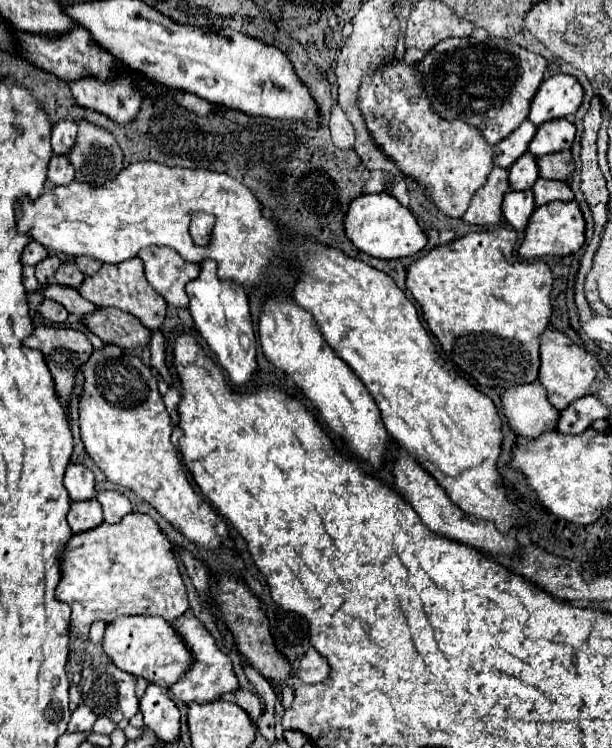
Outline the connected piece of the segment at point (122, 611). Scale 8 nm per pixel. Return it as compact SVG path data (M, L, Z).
M131 512L125 516L119 524L107 524L103 522L93 532L81 532L75 534L65 552L63 552L63 570L61 570L61 582L57 586L57 600L67 602L71 606L71 630L87 636L89 626L93 620L101 618L105 622L111 622L119 616L135 616L135 614L149 614L149 616L161 616L167 622L173 622L179 618L187 608L187 592L181 578L181 572L177 568L177 560L173 554L173 546L167 536L159 530L157 522L147 514Z

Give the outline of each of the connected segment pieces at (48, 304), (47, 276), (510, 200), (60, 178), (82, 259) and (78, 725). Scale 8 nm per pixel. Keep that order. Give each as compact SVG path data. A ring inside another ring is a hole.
M43 300L41 302L41 306L39 306L39 314L43 316L43 318L47 318L47 320L51 320L51 322L57 322L57 324L61 324L61 322L65 322L67 320L67 310L61 306L61 304L57 304L57 302L53 302L53 300Z
M49 256L47 260L41 260L37 266L35 266L35 276L39 280L41 286L45 286L47 282L53 280L53 274L55 270L61 266L61 260L57 256Z
M509 190L505 194L505 200L501 204L503 216L505 220L515 228L515 230L525 230L527 220L531 216L531 212L535 210L535 200L533 200L533 192L531 190Z
M53 156L49 162L49 172L47 178L59 186L59 184L69 184L75 176L75 168L71 168L69 156Z
M79 256L79 258L75 258L75 262L77 262L79 270L81 270L85 276L91 276L93 272L97 272L97 270L101 268L99 260L95 260L95 258L89 258L89 256Z
M79 706L73 714L71 714L71 720L69 720L69 732L89 732L95 724L97 716L95 712L91 712L87 706Z

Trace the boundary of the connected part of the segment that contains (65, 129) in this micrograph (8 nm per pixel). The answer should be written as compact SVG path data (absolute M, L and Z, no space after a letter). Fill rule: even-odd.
M59 120L53 124L51 132L51 146L55 154L69 154L77 136L77 122L73 120Z

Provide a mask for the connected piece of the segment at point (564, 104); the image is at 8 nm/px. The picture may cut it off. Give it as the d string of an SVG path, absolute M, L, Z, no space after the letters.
M555 74L539 86L539 92L531 104L529 120L539 126L547 120L569 118L583 102L583 88L575 76Z

